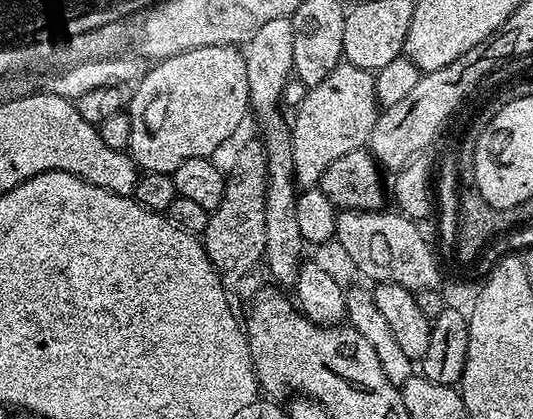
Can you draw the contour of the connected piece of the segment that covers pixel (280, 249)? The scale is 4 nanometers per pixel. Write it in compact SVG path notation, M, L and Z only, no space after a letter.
M289 17L271 19L268 23L263 23L255 35L245 42L243 52L245 55L245 70L247 71L247 87L249 88L249 107L252 116L257 116L257 121L261 124L260 140L265 146L267 155L267 187L265 188L265 255L263 258L264 268L269 268L269 273L281 285L296 286L297 270L303 264L301 248L306 248L306 241L303 235L299 235L299 226L295 219L295 203L297 202L298 188L293 180L293 160L291 159L291 128L287 117L281 114L282 93L284 85L294 76L293 56L291 55L291 43L293 42L293 28L289 22Z

